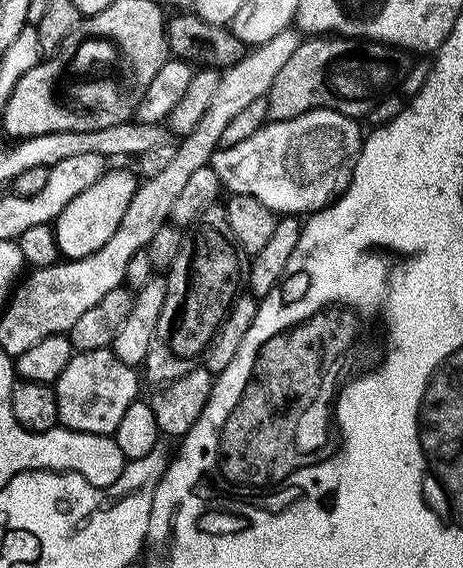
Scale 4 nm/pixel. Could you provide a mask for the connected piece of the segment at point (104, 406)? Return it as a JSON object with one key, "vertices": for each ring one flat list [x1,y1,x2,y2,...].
{"vertices":[[111,348,73,355,70,366,66,366,62,378,58,378,54,385,58,398,60,424,69,432,115,437,118,426,122,426,122,418,126,418,126,410,130,410,130,406,141,399,140,380,142,384,142,376,140,378,140,374,137,369,126,366,126,362,116,357,116,353]]}

